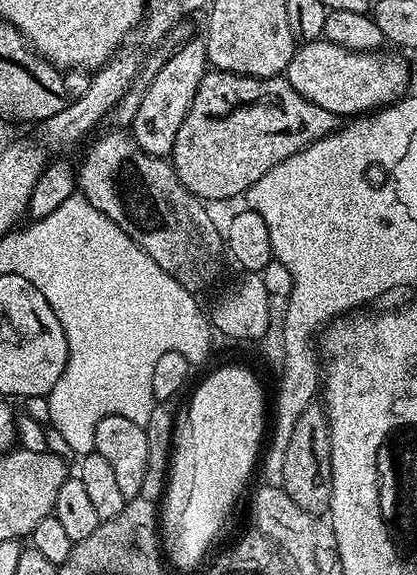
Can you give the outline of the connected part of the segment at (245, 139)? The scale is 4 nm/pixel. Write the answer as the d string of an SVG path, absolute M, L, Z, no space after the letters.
M210 69L196 89L196 97L184 117L184 125L180 125L180 133L176 133L172 166L181 183L197 199L234 199L237 195L239 198L245 196L250 187L256 185L264 173L268 173L268 169L300 153L309 143L328 137L339 126L339 115L328 113L328 109L296 93L296 89L292 89L292 85L282 75L261 79Z

